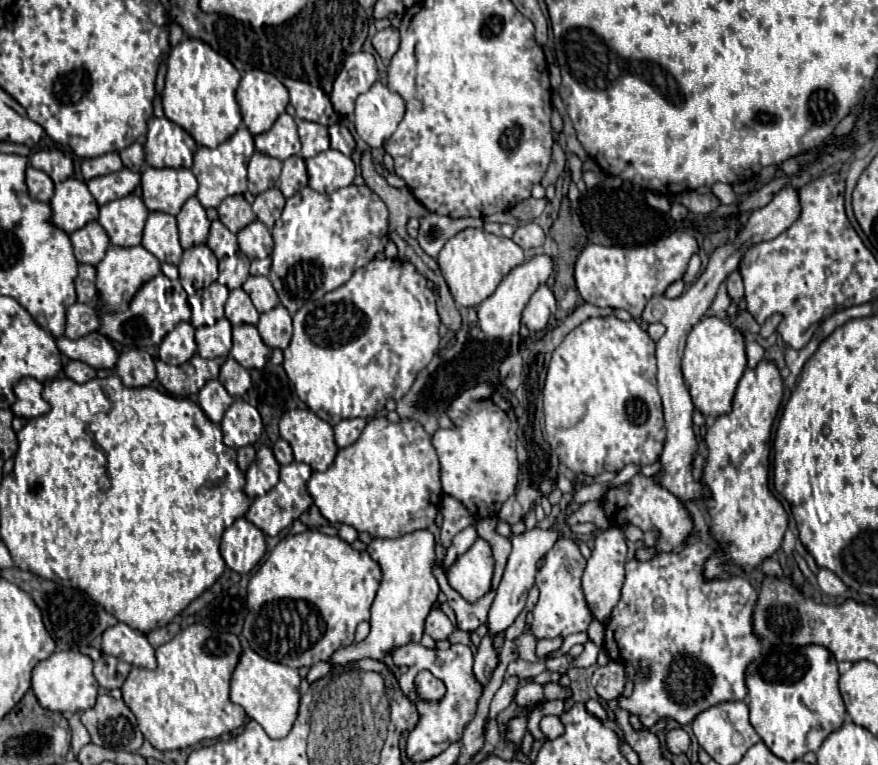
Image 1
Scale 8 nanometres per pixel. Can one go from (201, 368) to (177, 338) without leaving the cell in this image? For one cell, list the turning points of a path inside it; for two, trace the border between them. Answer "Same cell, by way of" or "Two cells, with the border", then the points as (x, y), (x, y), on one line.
Two cells, with the border (156, 357), (168, 365), (178, 366), (187, 363), (197, 354)

